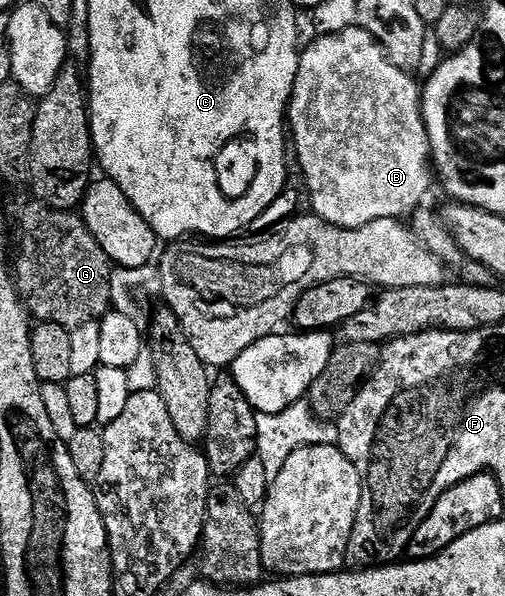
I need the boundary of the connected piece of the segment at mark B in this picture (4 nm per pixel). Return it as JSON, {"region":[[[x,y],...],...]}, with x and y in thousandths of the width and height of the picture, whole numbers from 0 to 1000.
{"region":[[[693,49],[671,55],[624,60],[614,77],[596,84],[590,99],[590,124],[582,151],[570,178],[570,223],[578,232],[578,257],[590,262],[594,295],[602,305],[604,322],[614,322],[614,344],[620,362],[642,367],[675,384],[721,381],[721,374],[737,374],[745,367],[796,367],[822,347],[834,346],[851,317],[855,304],[855,265],[851,262],[851,230],[844,223],[844,208],[836,198],[836,166],[830,138],[820,138],[810,121],[790,116],[764,96],[752,70],[729,52]]]}

